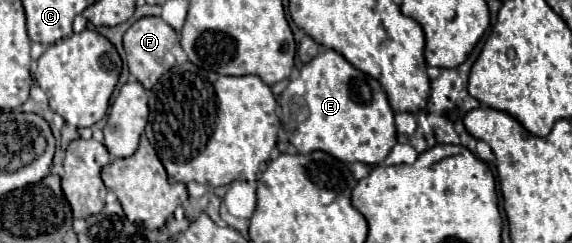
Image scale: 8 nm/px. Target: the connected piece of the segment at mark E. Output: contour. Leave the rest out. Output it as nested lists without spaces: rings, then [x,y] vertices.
[[[333,49],[319,53],[313,61],[303,65],[301,77],[293,79],[281,95],[281,123],[289,141],[297,147],[297,151],[299,153],[327,151],[329,155],[335,155],[339,161],[345,163],[355,163],[355,161],[367,165],[383,163],[389,151],[397,143],[397,129],[393,117],[395,113],[379,81],[355,69],[347,59],[343,59],[343,55],[339,55]]]

